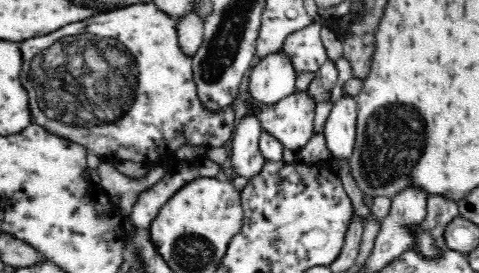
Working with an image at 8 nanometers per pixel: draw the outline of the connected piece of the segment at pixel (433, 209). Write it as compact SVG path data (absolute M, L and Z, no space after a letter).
M430 196L427 201L427 215L421 224L424 230L428 230L433 235L434 246L438 250L447 250L444 238L444 231L448 225L459 217L459 210L456 202L440 198L440 196Z

